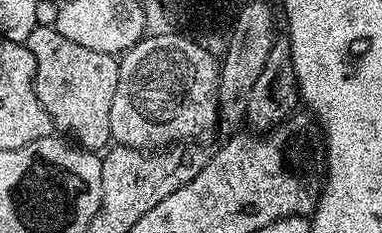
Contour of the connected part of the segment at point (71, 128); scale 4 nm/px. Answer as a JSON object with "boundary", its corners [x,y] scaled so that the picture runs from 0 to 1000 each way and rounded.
{"boundary":[[[92,112],[65,193],[92,262],[92,408],[107,464],[118,464],[152,554],[157,541],[178,558],[215,639],[267,648],[293,605],[285,464],[296,464],[296,395],[306,395],[312,249],[191,189],[191,172],[170,172],[141,112]]]}

